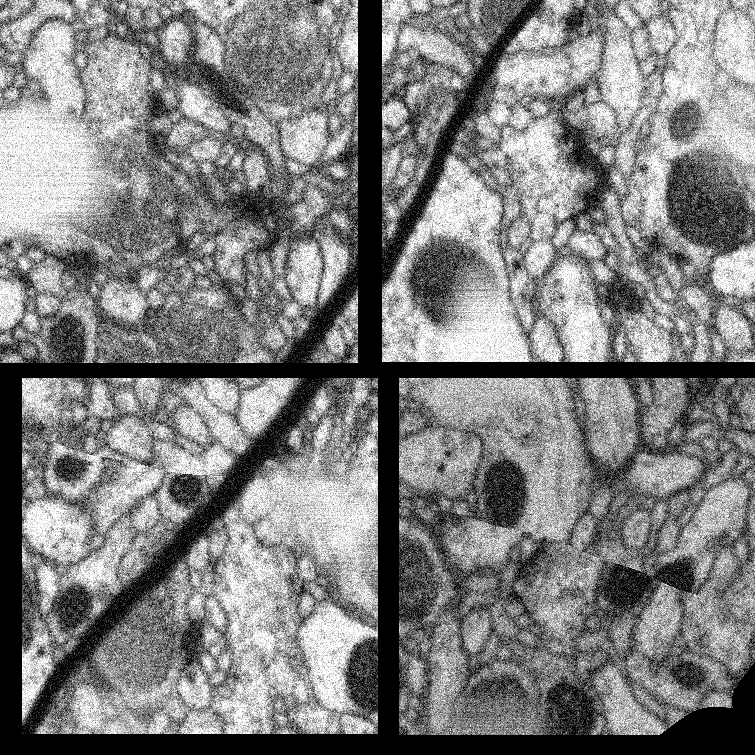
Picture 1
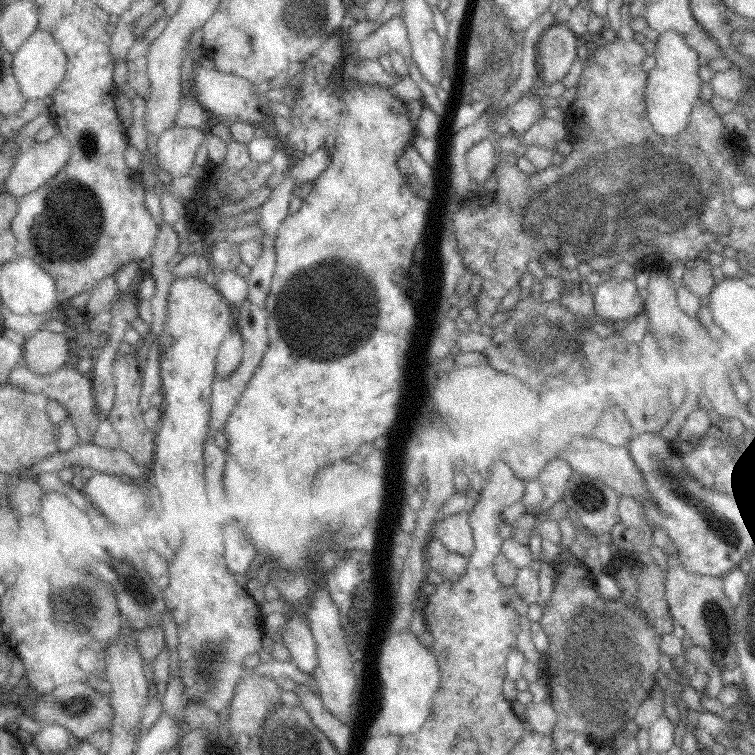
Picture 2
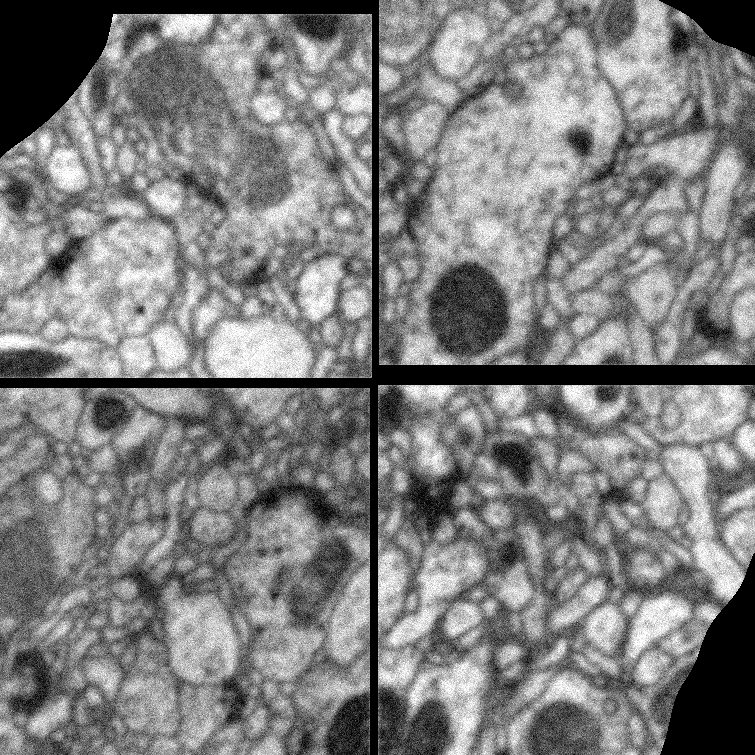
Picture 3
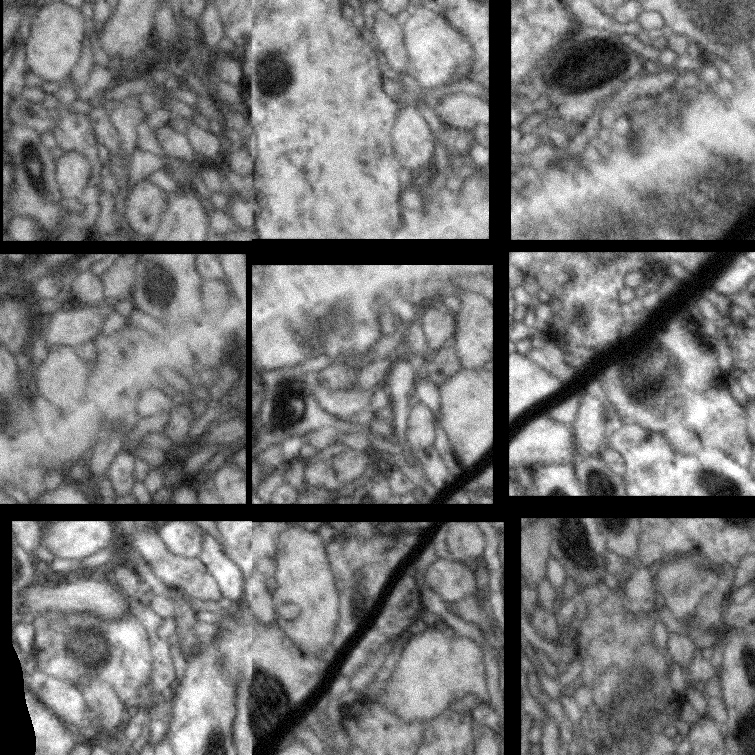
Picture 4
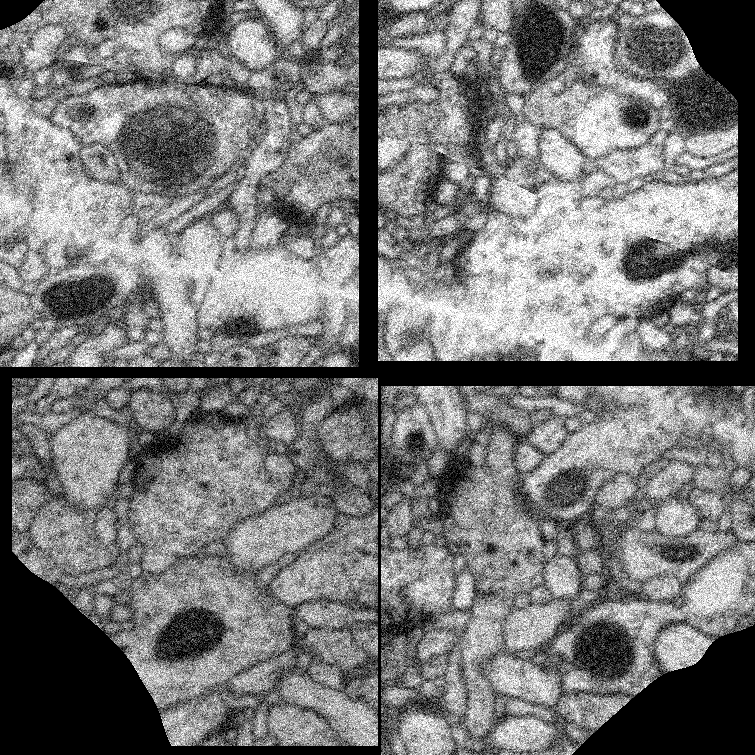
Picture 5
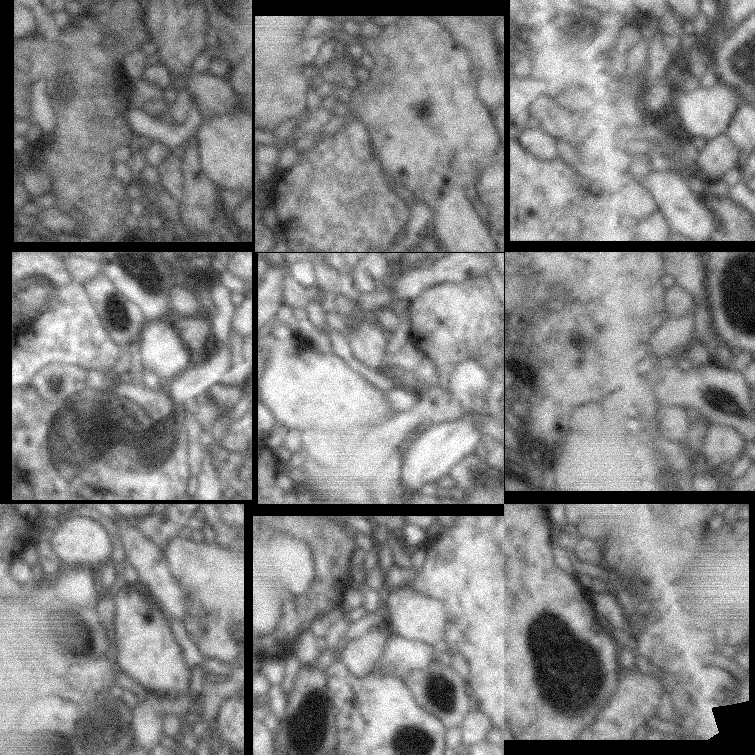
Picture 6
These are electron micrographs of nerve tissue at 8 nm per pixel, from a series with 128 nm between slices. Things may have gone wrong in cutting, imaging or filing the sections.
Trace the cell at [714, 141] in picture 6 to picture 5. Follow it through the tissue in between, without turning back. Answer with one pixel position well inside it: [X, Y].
[480, 515]

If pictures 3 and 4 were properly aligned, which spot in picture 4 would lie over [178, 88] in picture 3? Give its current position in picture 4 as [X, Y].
[717, 192]

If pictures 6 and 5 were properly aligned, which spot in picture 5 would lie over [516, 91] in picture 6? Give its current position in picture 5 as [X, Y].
[274, 678]

